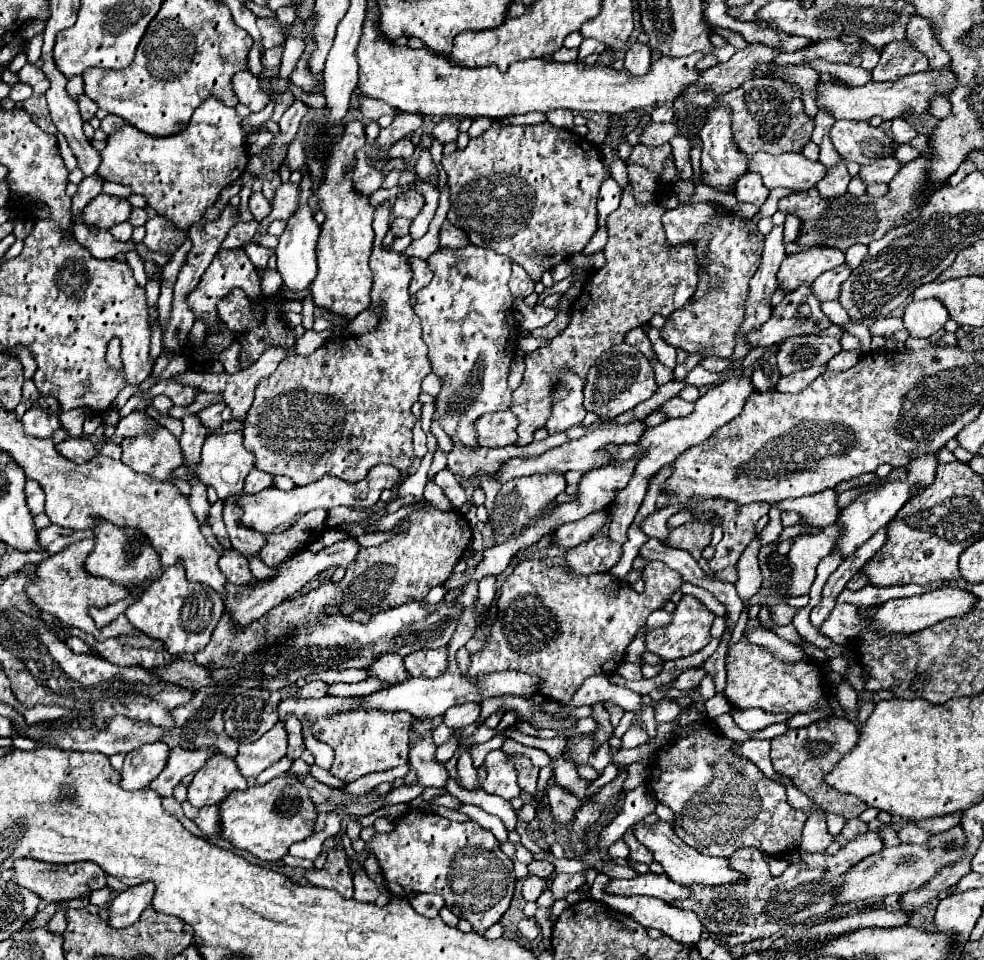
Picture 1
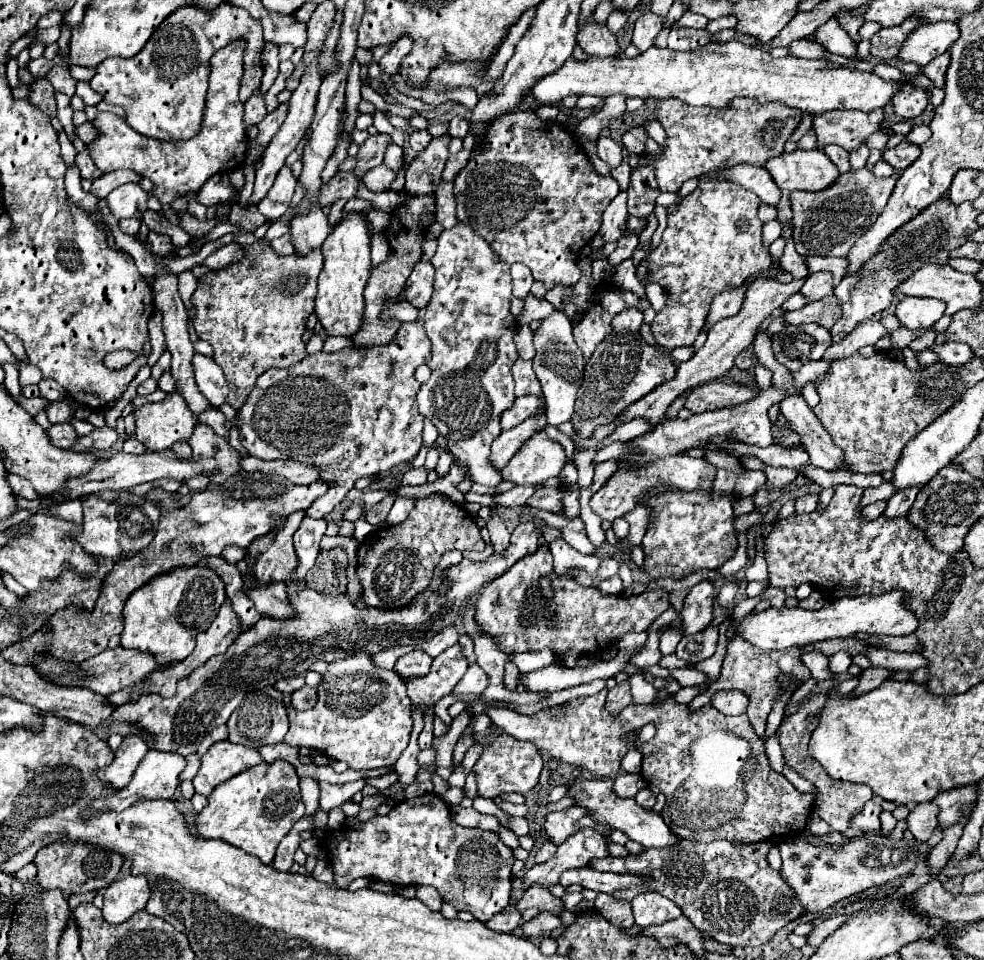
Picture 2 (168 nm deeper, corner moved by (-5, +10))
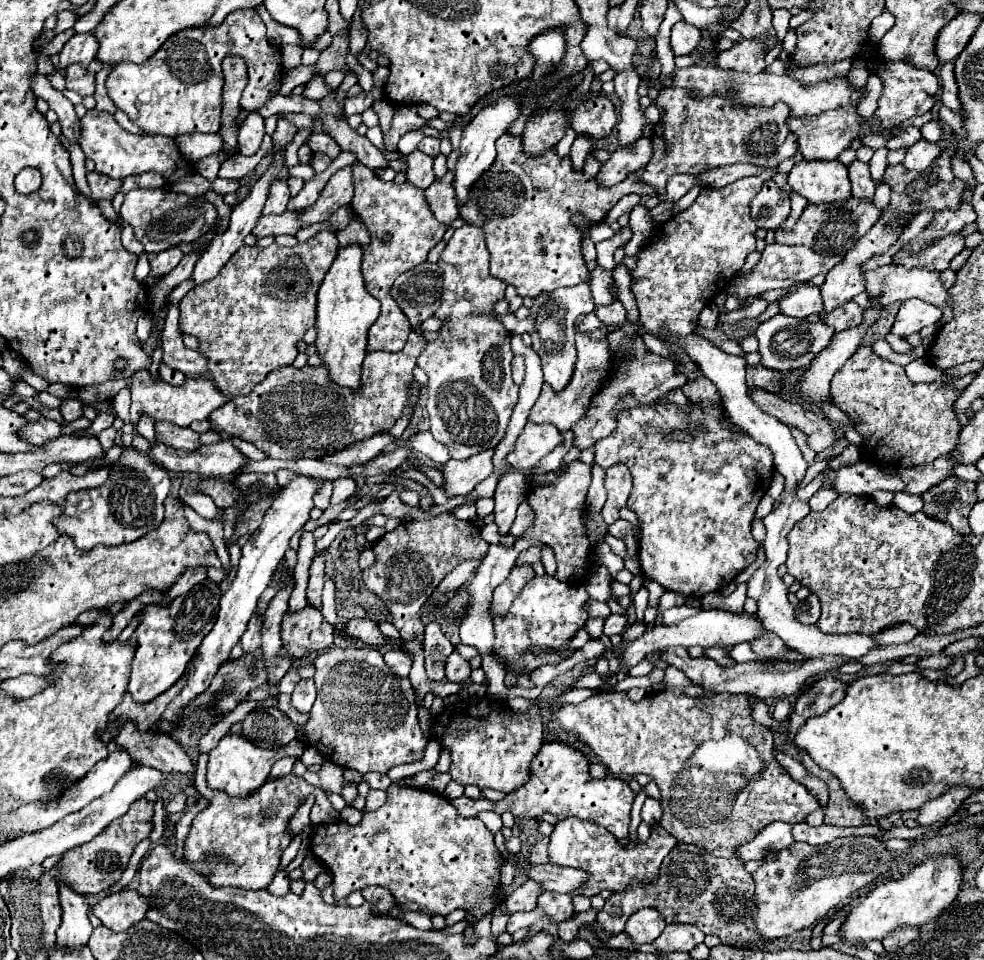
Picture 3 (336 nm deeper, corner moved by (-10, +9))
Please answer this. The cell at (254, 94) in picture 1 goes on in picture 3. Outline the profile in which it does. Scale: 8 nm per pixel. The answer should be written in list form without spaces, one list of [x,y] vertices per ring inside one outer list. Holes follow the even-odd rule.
[[[250,114],[238,130],[238,152],[244,156],[256,154],[262,144],[262,138],[264,138],[264,118],[258,114]]]

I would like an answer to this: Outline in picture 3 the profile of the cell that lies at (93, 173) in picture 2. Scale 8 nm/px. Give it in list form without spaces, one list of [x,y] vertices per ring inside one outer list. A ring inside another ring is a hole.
[[[98,172],[88,174],[88,184],[90,184],[90,190],[92,190],[92,200],[94,202],[112,200],[120,192],[120,182],[118,180],[112,180],[112,178],[108,178],[104,174],[98,174]]]

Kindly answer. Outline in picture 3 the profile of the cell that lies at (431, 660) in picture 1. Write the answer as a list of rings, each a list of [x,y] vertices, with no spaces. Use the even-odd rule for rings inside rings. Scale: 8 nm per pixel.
[[[390,648],[384,652],[384,662],[390,666],[390,670],[402,678],[408,676],[410,668],[412,668],[412,660],[410,656],[406,656],[400,648]]]

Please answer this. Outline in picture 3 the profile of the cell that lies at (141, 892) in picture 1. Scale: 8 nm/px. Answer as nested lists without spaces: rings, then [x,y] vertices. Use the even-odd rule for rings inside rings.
[[[122,890],[102,898],[92,906],[92,914],[102,922],[102,926],[112,932],[124,932],[136,922],[140,922],[148,912],[148,900],[134,890]]]

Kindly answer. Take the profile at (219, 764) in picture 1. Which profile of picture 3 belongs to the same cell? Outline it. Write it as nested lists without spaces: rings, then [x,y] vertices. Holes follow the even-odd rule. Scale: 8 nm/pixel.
[[[228,732],[214,750],[210,750],[210,760],[208,760],[208,774],[206,774],[206,782],[208,788],[212,790],[222,790],[228,792],[230,796],[250,796],[252,792],[256,792],[256,788],[260,788],[260,784],[264,784],[268,780],[270,768],[276,760],[284,758],[284,756],[294,756],[300,758],[304,752],[304,744],[300,740],[292,740],[290,744],[286,744],[284,748],[256,748],[252,742],[248,742],[242,734],[232,734]]]

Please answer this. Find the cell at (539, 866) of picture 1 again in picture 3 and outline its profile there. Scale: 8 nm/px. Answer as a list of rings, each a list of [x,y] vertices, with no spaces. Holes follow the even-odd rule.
[[[542,838],[532,846],[532,850],[528,854],[528,860],[532,864],[548,864],[548,842],[550,842],[548,838]]]

